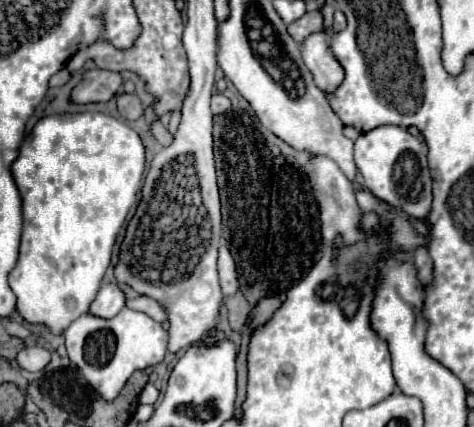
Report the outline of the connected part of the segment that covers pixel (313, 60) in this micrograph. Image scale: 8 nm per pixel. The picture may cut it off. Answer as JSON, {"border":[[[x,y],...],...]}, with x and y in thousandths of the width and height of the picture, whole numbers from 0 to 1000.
{"border":[[[684,75],[654,80],[633,103],[633,122],[637,122],[637,141],[641,141],[646,159],[662,178],[662,197],[684,220],[700,220],[726,192],[726,159],[700,131],[696,98],[692,98],[692,84]]]}

